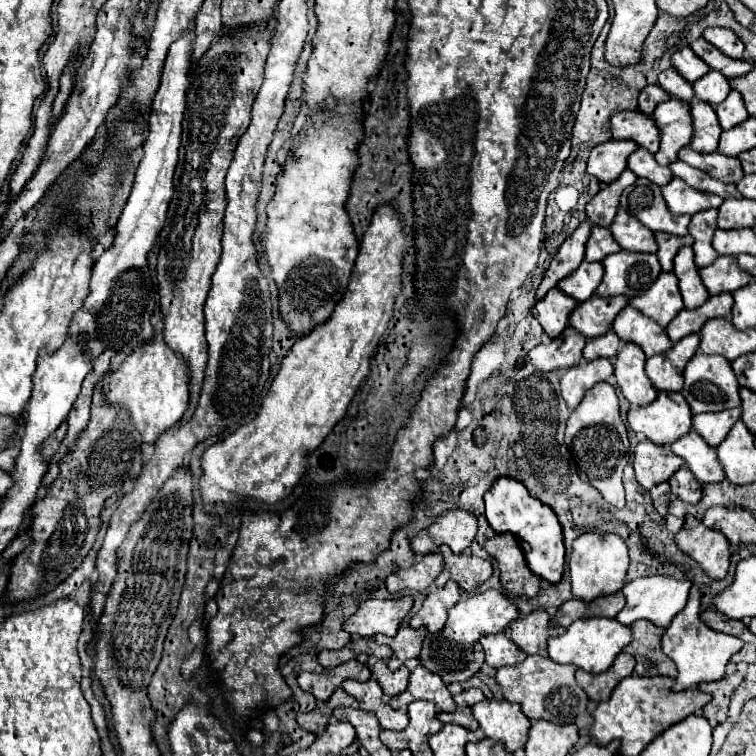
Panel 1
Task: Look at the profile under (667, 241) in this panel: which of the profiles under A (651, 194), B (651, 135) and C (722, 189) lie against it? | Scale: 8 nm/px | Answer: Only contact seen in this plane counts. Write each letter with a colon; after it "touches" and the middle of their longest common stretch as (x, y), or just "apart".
A: touches (671, 233)
B: apart
C: apart

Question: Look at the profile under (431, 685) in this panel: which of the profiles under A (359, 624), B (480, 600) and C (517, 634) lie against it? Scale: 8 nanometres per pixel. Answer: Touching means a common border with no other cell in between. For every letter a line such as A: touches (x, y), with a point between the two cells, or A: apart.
A: apart
B: touches (433, 673)
C: apart

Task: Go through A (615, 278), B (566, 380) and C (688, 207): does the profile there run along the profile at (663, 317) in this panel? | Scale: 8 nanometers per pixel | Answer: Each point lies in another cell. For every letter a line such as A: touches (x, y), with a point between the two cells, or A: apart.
A: touches (648, 288)
B: apart
C: apart

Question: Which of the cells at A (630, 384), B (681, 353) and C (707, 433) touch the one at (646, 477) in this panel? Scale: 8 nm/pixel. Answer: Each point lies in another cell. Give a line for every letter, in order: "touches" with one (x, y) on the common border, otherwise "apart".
A: apart
B: apart
C: apart

